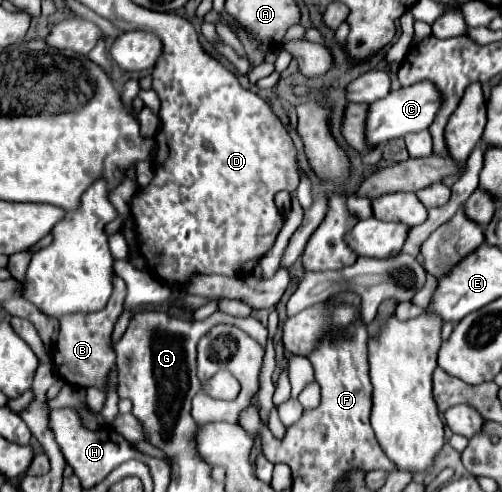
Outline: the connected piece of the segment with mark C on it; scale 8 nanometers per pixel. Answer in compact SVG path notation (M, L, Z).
M416 83L406 89L390 91L386 99L378 99L368 105L368 127L366 127L366 149L384 145L390 139L404 137L406 133L416 133L428 129L432 119L440 109L440 95L432 83Z

